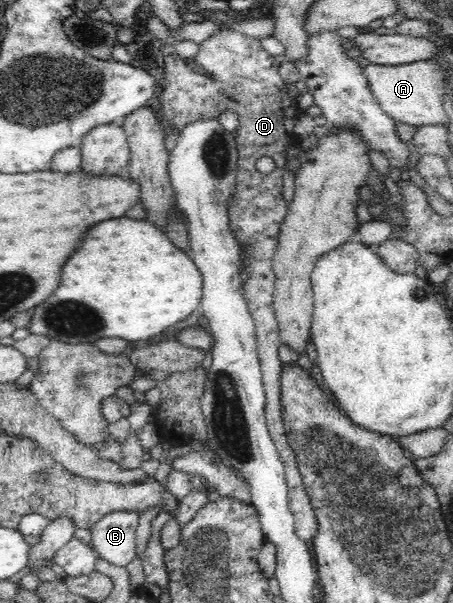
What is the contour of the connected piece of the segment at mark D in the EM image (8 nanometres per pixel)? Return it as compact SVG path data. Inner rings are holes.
M222 24L222 30L201 42L198 53L191 59L204 72L194 72L189 68L187 59L175 52L165 56L161 80L163 89L158 104L164 124L169 125L170 131L173 129L179 132L178 136L186 124L200 120L200 116L218 117L225 110L238 114L238 127L234 131L238 147L236 190L229 200L229 225L241 246L244 274L248 274L243 286L243 296L256 324L257 353L266 392L265 419L279 457L285 464L289 507L294 513L296 536L306 543L316 534L317 520L299 471L296 453L289 445L281 417L280 375L283 363L278 357L278 349L283 343L273 310L275 273L272 263L281 224L290 204L286 202L282 192L286 161L284 150L302 139L299 133L294 132L294 124L301 110L294 96L288 92L288 83L284 81L281 70L274 68L273 56L262 48L259 39L250 38ZM262 156L270 156L275 162L275 169L267 175L256 168L256 162Z

